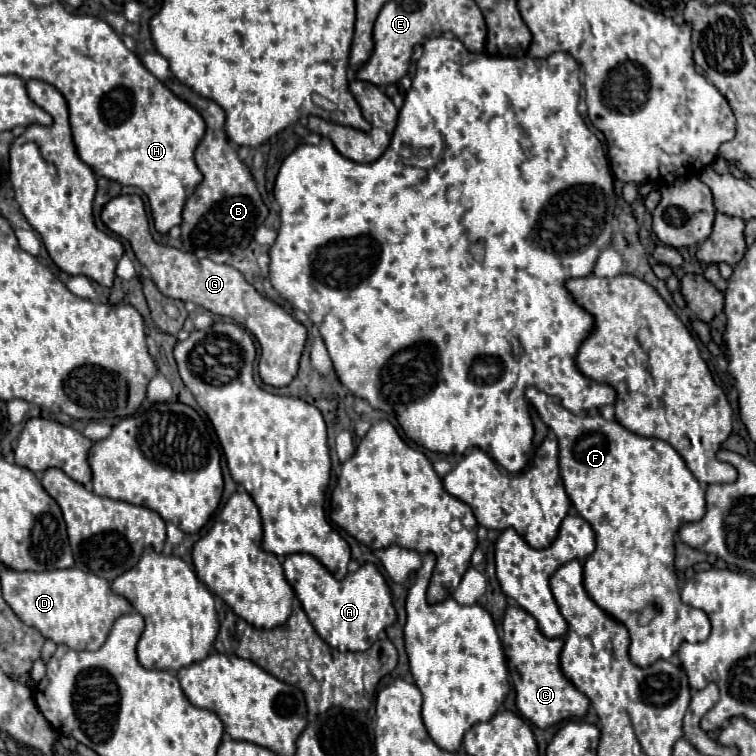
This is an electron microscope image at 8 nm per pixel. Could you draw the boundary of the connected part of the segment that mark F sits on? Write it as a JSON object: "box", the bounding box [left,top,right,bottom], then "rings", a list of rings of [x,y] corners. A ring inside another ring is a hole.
{"box":[525,386,711,668],"rings":[[[529,386],[525,396],[543,422],[557,434],[559,470],[567,496],[597,536],[597,548],[585,560],[585,590],[609,616],[627,626],[633,664],[647,668],[661,658],[671,658],[681,642],[704,641],[711,634],[711,622],[705,612],[681,602],[675,576],[675,534],[683,524],[697,522],[705,516],[705,490],[685,460],[669,442],[637,436],[619,422],[607,422],[599,414],[573,414],[535,386]]]}

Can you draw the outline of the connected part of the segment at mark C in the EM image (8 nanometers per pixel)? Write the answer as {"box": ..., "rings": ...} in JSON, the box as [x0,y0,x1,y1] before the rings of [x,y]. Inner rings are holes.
{"box":[503,606,589,728],"rings":[[[509,606],[507,612],[505,612],[505,618],[503,618],[503,650],[505,650],[505,656],[509,660],[509,664],[517,670],[521,682],[515,686],[515,704],[517,704],[517,710],[521,716],[529,720],[531,724],[535,724],[537,728],[549,728],[565,718],[581,718],[587,714],[589,710],[589,698],[579,692],[561,672],[561,666],[559,666],[559,654],[561,654],[561,648],[563,648],[563,638],[547,638],[543,636],[543,632],[539,630],[537,626],[537,620],[525,612],[523,608],[519,606]]]}

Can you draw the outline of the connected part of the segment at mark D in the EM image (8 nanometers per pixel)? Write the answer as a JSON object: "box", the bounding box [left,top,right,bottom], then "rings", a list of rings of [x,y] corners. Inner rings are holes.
{"box":[1,568,133,650],"rings":[[[3,568],[1,586],[5,602],[27,626],[37,628],[55,644],[67,644],[73,650],[99,650],[107,640],[113,622],[119,616],[133,612],[131,602],[115,594],[105,578],[79,568],[45,572],[17,572]]]}

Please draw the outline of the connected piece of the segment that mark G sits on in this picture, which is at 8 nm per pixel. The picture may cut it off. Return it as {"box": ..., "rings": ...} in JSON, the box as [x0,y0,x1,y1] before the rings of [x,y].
{"box":[101,194,307,386],"rings":[[[137,194],[117,196],[109,200],[101,212],[101,220],[109,230],[131,242],[137,260],[149,268],[153,282],[165,296],[179,298],[183,302],[191,300],[203,306],[205,310],[219,316],[229,316],[235,322],[239,322],[243,328],[247,328],[261,344],[259,374],[265,384],[287,386],[295,378],[307,342],[307,328],[301,322],[297,322],[291,314],[287,314],[279,304],[261,296],[243,278],[239,270],[235,270],[229,264],[217,264],[209,260],[209,257],[197,258],[195,254],[181,252],[173,246],[157,244],[149,232],[149,220],[145,214],[143,200]]]}

